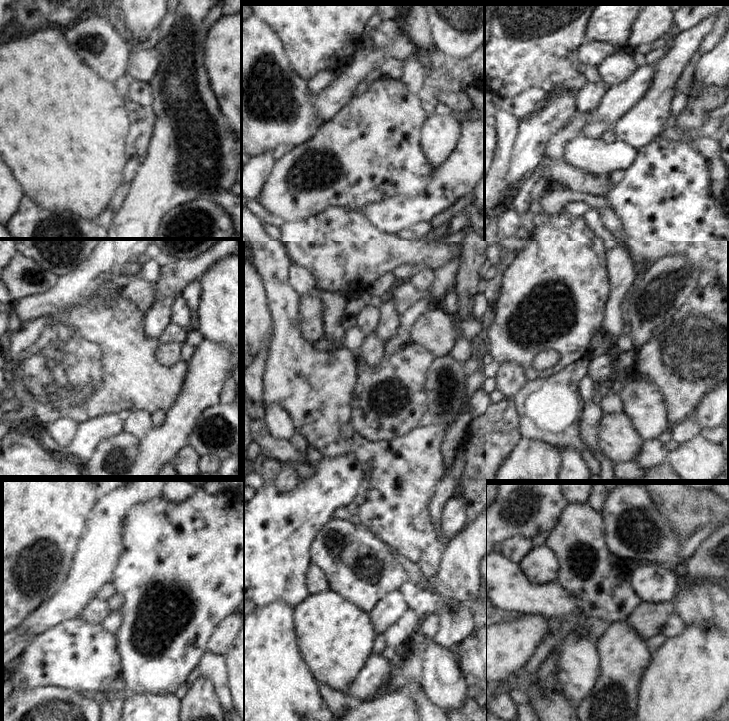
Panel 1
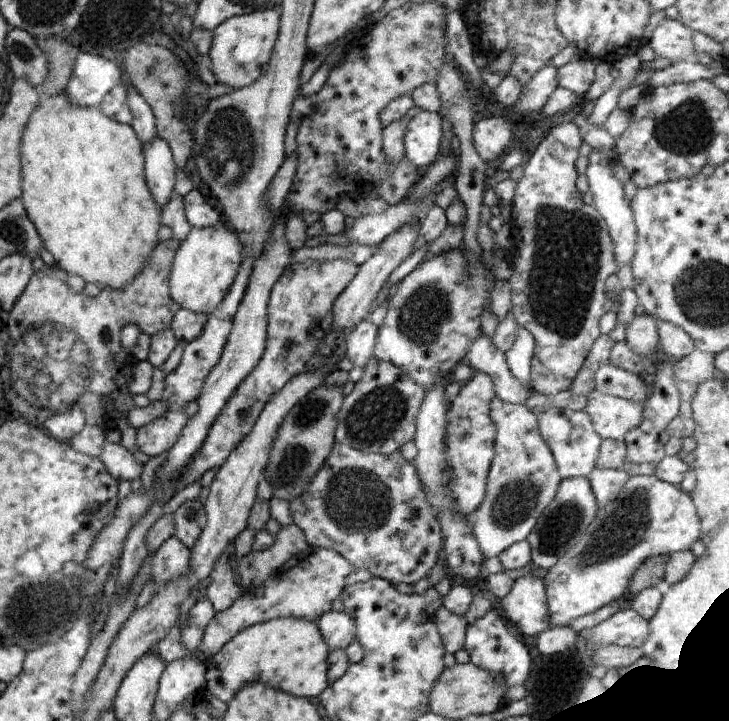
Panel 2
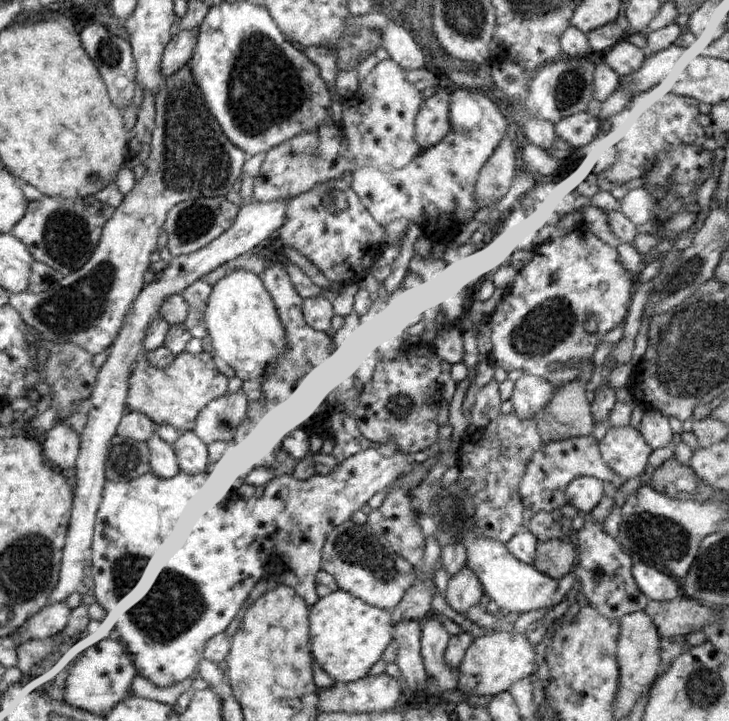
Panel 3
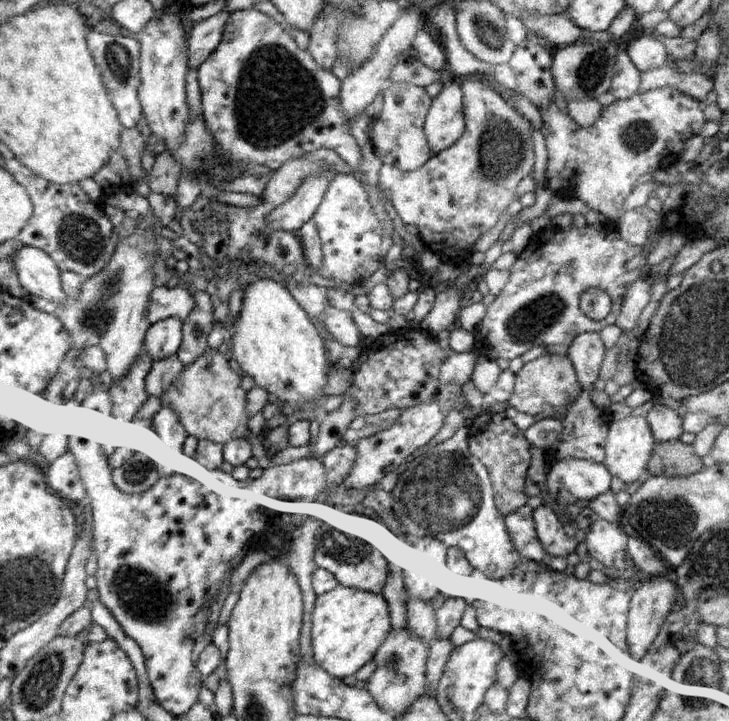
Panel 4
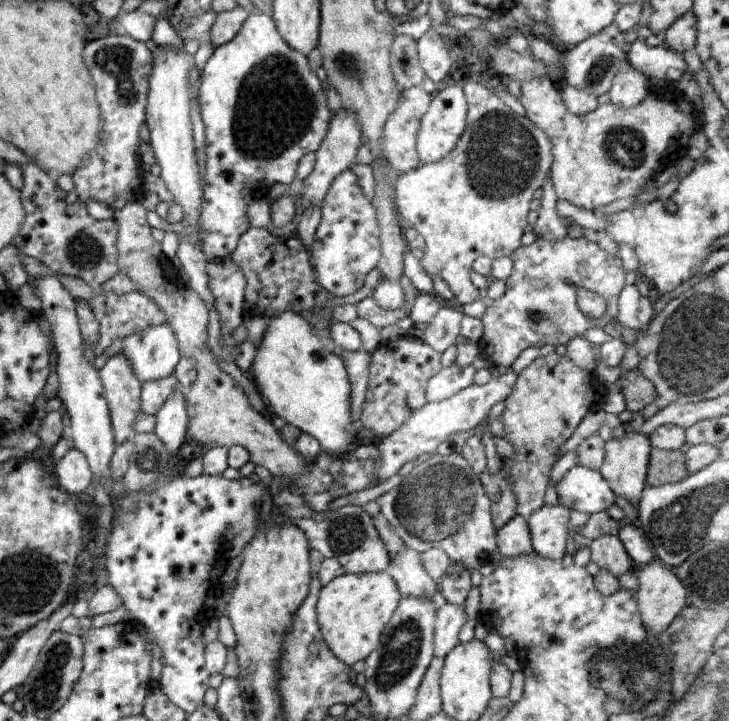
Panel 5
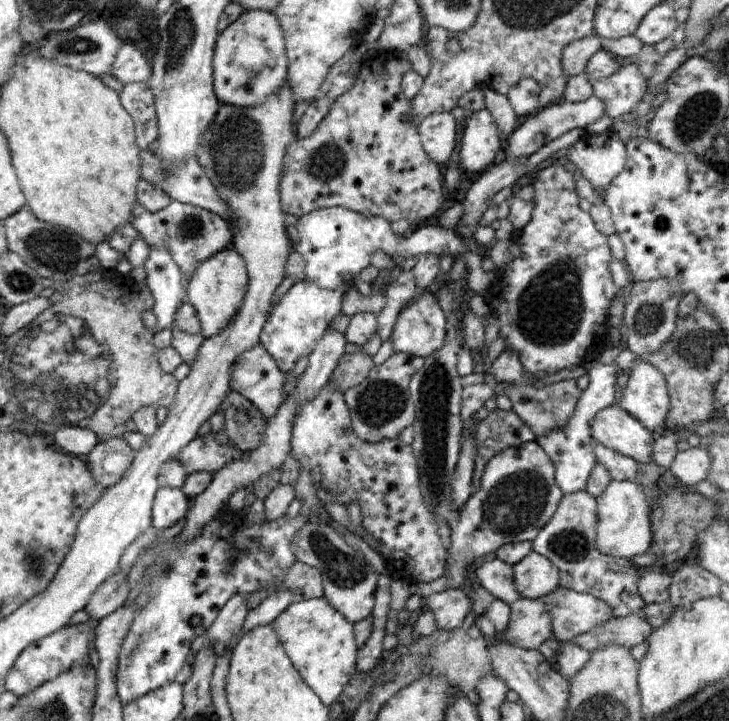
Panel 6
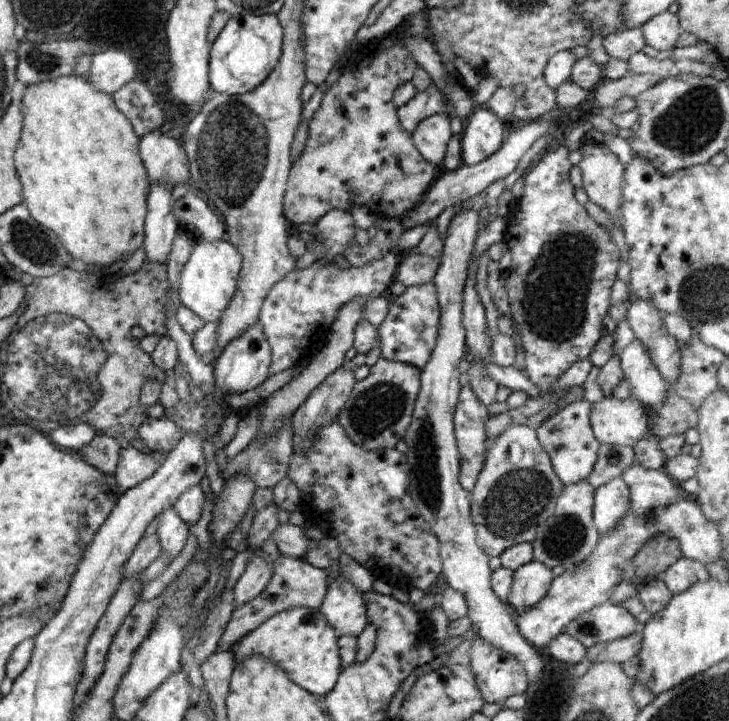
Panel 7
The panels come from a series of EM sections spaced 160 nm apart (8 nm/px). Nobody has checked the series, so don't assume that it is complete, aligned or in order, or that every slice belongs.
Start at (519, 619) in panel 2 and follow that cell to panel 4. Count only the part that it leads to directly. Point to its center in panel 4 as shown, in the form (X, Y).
(549, 531)

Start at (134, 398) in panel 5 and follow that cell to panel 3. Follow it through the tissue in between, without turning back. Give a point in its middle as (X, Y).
(188, 158)

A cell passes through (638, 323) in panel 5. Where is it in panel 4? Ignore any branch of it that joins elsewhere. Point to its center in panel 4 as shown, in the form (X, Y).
(636, 298)

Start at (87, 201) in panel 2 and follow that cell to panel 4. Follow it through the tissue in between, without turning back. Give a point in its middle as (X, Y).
(36, 89)

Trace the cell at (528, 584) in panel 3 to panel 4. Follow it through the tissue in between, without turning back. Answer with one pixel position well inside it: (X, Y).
(443, 491)

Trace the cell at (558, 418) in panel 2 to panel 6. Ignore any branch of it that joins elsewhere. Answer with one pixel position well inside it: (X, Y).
(571, 446)

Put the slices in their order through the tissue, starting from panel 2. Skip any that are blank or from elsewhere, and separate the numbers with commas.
2, 7, 6, 1, 3, 4, 5

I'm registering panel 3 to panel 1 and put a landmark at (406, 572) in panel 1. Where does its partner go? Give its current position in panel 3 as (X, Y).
(411, 580)

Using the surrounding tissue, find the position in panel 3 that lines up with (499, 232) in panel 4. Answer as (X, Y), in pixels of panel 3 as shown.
(491, 227)

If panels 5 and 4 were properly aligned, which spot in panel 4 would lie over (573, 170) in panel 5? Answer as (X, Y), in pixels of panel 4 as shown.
(576, 162)

